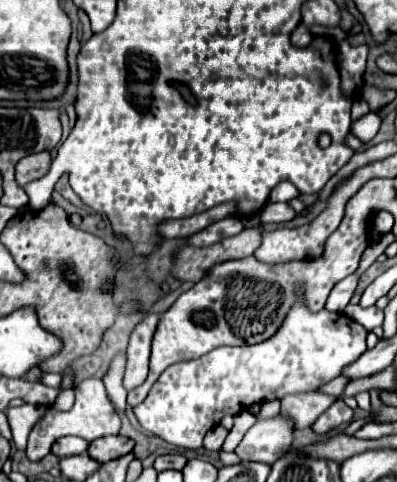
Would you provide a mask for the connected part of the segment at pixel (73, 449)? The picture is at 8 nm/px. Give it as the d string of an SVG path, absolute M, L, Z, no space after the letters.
M61 437L59 441L55 441L55 445L51 447L51 451L59 457L69 457L69 455L81 455L87 453L89 443L85 439L79 437Z

